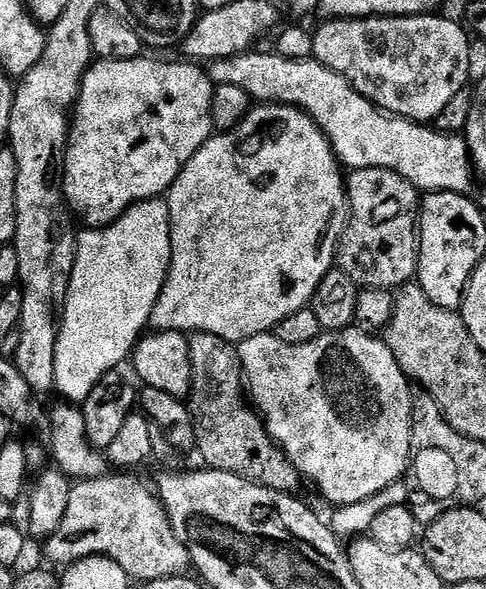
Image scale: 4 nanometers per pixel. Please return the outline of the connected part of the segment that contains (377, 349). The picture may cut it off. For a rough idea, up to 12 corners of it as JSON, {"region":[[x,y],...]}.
{"region":[[355,327],[239,342],[246,393],[332,507],[412,460],[413,386]]}

